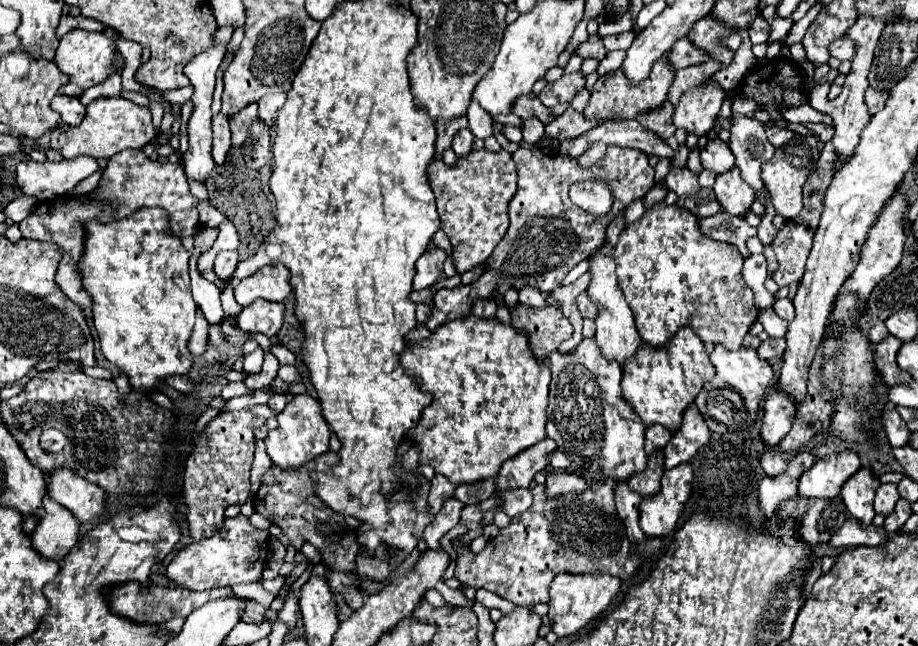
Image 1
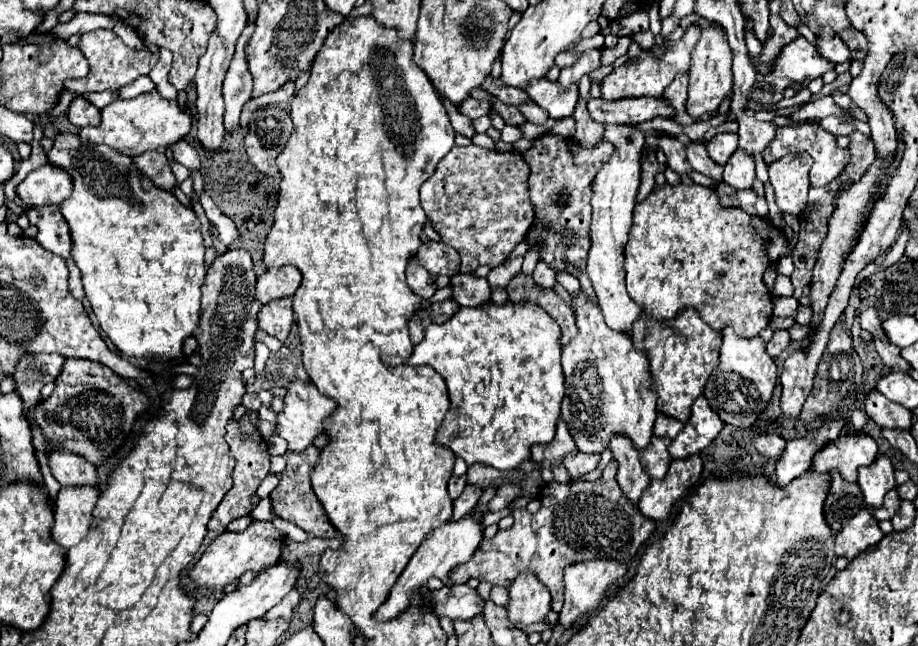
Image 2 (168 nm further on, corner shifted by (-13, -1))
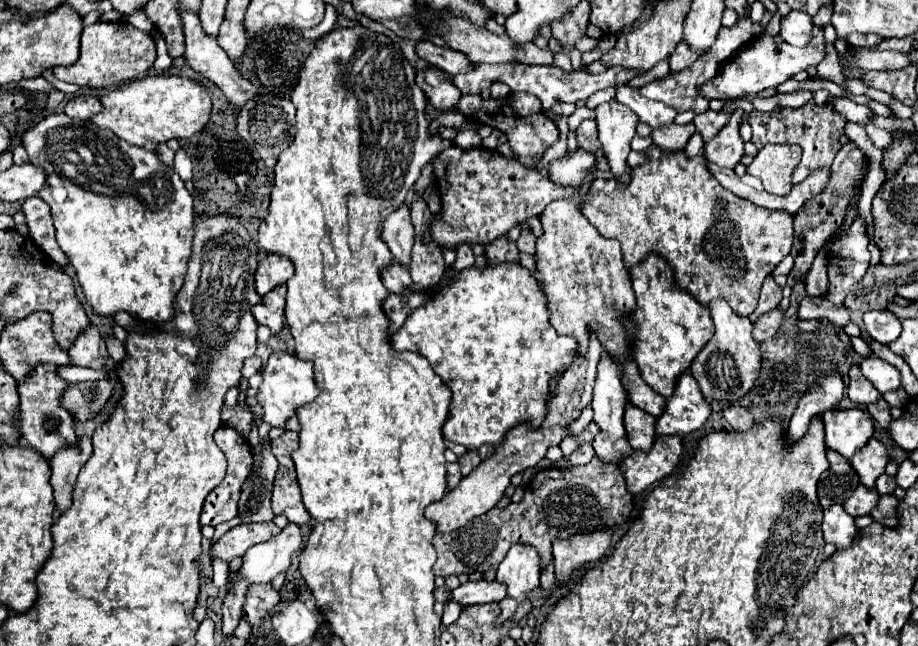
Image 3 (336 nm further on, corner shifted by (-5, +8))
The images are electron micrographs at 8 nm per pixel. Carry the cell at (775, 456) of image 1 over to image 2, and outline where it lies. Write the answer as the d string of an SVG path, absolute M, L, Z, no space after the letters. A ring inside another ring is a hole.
M760 434L760 436L754 436L752 444L754 444L754 448L756 448L760 454L778 460L778 458L780 458L780 452L784 452L786 440L782 440L782 438L776 436L776 434Z

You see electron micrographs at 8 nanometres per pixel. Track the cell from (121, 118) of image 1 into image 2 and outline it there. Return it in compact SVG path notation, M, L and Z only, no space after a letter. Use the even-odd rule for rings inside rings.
M156 90L140 94L130 100L116 100L102 108L102 124L88 126L80 130L80 138L84 142L108 144L126 156L140 156L148 150L156 150L160 146L170 146L188 136L192 128L192 114L186 106L180 106L178 100L166 100Z

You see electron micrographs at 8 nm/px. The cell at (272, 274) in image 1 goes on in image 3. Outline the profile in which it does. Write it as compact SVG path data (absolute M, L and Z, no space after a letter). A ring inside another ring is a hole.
M266 255L258 263L258 271L254 275L256 279L256 291L260 295L266 295L278 285L284 285L294 275L294 265L282 257L282 255Z

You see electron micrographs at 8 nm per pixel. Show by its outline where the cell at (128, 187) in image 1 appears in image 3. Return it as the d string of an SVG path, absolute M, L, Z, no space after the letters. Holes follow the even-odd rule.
M30 197L22 205L22 213L30 227L30 237L36 241L36 245L54 263L58 263L62 269L66 269L68 257L60 251L60 247L54 239L54 223L52 223L52 213L48 211L48 203L44 203L40 197Z

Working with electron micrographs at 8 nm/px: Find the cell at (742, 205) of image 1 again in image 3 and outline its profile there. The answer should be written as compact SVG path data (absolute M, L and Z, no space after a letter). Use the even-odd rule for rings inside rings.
M736 109L730 117L730 123L710 143L704 145L704 151L706 151L704 157L710 163L716 163L720 167L730 167L730 169L734 169L740 163L744 155L744 143L738 133L738 123L742 115L744 111Z

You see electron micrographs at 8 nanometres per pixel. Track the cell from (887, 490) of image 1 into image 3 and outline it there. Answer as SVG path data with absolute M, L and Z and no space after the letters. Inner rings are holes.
M860 485L854 493L852 493L852 499L844 501L844 509L854 515L854 517L860 517L860 515L868 515L876 503L880 499L880 493L876 489L866 489L864 485Z

